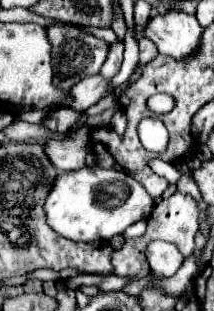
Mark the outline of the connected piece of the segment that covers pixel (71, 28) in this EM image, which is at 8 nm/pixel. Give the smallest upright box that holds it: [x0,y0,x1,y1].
[46,23,108,91]

